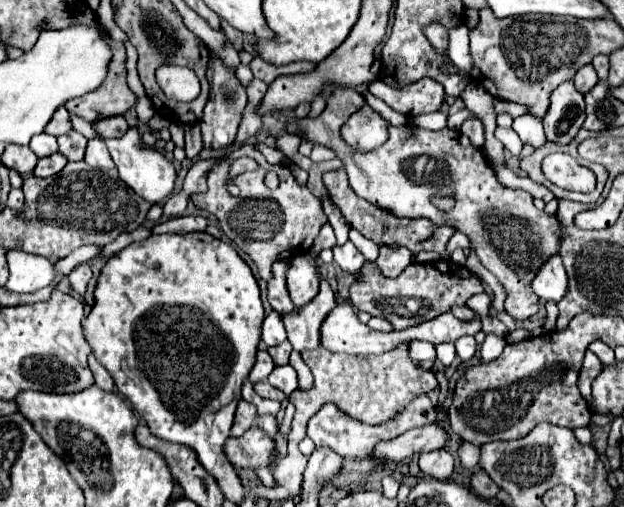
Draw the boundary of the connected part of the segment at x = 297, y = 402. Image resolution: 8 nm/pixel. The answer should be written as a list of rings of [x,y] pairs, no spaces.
[[[410,342],[399,344],[395,349],[381,355],[355,356],[328,351],[302,351],[304,363],[314,375],[312,389],[296,389],[288,399],[296,407],[288,451],[298,451],[298,443],[306,437],[308,419],[324,405],[324,401],[336,403],[344,413],[362,421],[378,423],[394,417],[414,393],[430,393],[438,381],[430,369],[422,369],[408,356]]]

